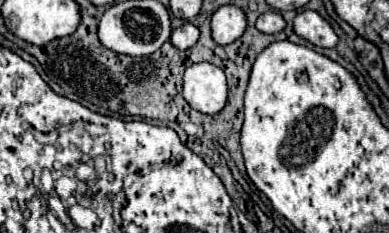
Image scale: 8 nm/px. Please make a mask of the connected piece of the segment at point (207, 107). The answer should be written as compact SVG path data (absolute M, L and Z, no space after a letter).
M209 62L193 64L183 76L183 96L203 114L219 114L227 102L227 82L221 68Z

